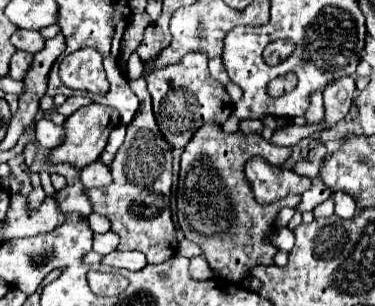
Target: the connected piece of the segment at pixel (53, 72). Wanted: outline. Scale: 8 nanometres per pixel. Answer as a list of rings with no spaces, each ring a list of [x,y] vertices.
[[[58,61],[52,65],[52,69],[50,69],[50,73],[48,73],[48,89],[46,89],[46,93],[48,93],[50,97],[54,97],[54,95],[58,95],[58,93],[62,93],[62,95],[66,95],[66,97],[87,96],[86,91],[68,89],[68,87],[60,81],[60,77],[58,77]]]

